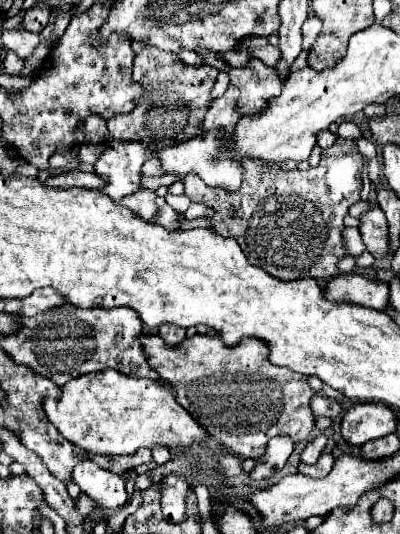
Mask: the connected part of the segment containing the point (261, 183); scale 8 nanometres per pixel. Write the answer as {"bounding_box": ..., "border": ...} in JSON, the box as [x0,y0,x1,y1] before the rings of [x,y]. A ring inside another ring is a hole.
{"bounding_box":[184,139,364,281],"border":[[[336,139],[330,149],[322,151],[320,165],[306,171],[272,167],[268,173],[260,175],[260,161],[246,157],[244,165],[242,189],[224,191],[206,187],[196,173],[190,173],[184,179],[184,195],[194,203],[212,209],[210,229],[218,235],[236,239],[248,261],[262,267],[268,275],[280,281],[304,277],[328,281],[336,277],[336,263],[344,257],[342,219],[350,205],[360,201],[362,189],[360,171],[364,157],[358,153],[356,143],[352,139]]]}

